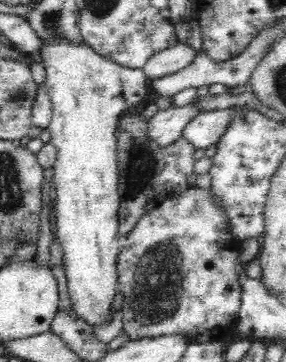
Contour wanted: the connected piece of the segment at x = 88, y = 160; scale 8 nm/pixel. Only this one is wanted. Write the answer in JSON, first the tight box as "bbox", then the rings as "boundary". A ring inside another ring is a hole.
{"bbox":[35,35,148,326],"boundary":[[[55,35],[42,38],[35,58],[44,67],[43,90],[50,98],[52,119],[48,126],[51,143],[57,149],[53,183],[56,188],[55,220],[57,237],[64,252],[64,271],[71,308],[91,326],[106,323],[111,317],[111,303],[117,293],[115,261],[122,247],[119,236],[119,193],[117,169],[117,128],[120,115],[137,107],[148,97],[148,76],[143,68],[130,69],[102,57],[85,42],[72,42]]]}

